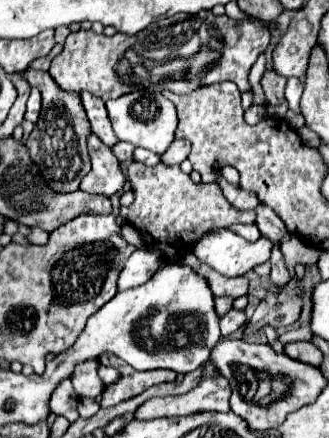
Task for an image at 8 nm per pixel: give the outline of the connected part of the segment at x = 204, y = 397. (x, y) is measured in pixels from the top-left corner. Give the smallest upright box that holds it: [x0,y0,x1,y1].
[134,364,230,420]

